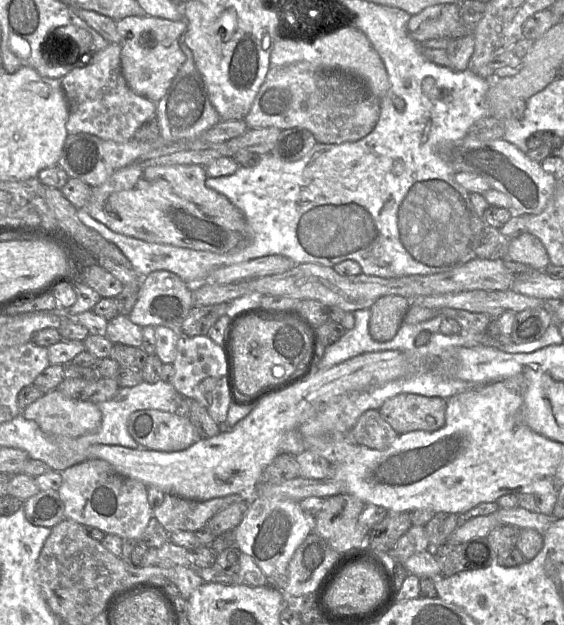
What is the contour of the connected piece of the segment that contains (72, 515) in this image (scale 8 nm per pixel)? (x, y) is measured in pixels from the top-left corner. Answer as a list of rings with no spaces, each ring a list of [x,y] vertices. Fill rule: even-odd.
[[[89,459],[75,464],[61,472],[62,484],[58,489],[60,499],[64,506],[66,519],[73,520],[85,527],[94,527],[105,534],[115,534],[122,539],[141,540],[153,510],[148,501],[147,486],[142,482],[117,473],[106,461]]]

